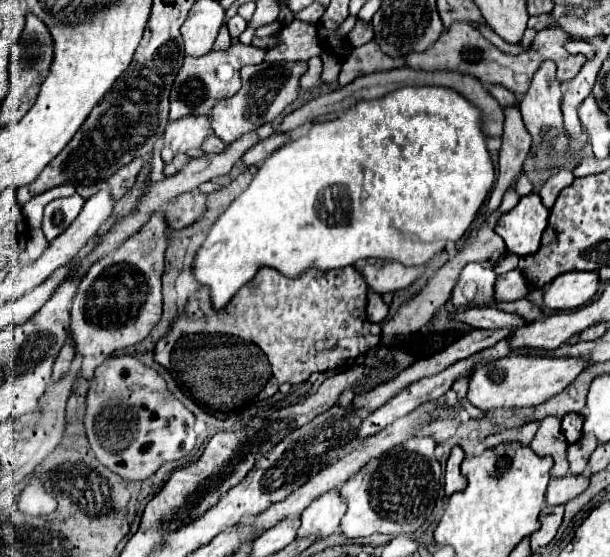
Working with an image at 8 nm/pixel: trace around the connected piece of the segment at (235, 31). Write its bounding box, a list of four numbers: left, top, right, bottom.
[228,16,246,38]

